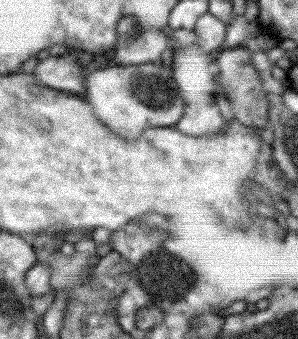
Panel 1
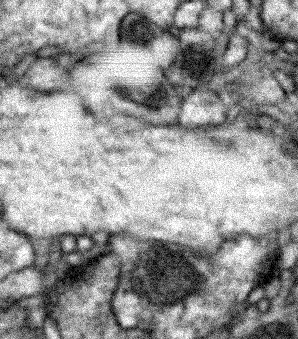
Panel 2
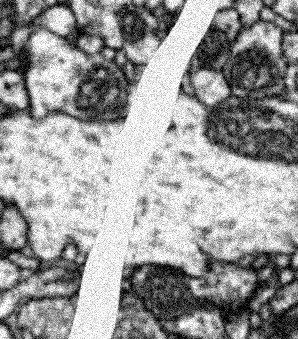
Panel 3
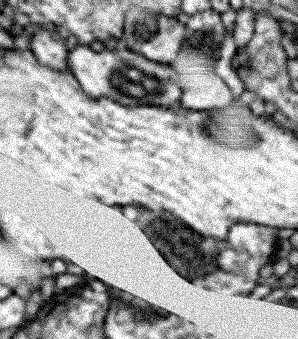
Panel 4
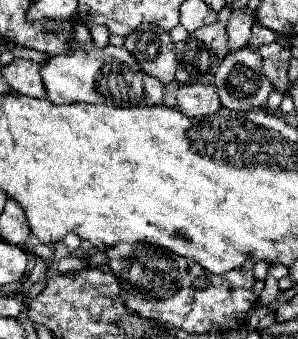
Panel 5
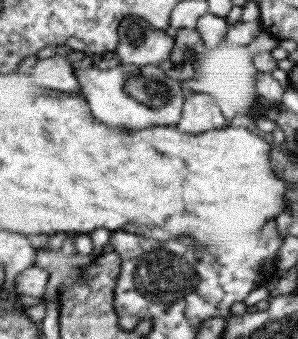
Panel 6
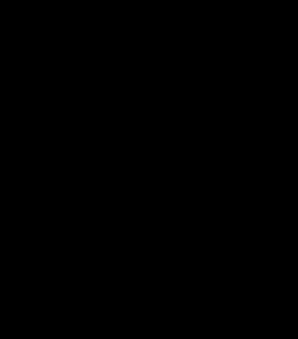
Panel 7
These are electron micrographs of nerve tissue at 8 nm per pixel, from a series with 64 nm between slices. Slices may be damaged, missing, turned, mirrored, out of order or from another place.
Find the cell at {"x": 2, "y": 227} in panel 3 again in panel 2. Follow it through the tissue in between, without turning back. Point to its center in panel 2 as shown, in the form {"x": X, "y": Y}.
{"x": 18, "y": 250}

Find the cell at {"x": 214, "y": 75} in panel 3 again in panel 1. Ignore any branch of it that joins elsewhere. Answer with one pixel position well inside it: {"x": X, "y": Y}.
{"x": 202, "y": 120}

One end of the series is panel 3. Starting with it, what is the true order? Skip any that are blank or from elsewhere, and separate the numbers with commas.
3, 5, 4, 2, 6, 1

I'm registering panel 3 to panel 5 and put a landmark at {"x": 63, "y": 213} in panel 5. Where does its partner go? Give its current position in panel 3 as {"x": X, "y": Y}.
{"x": 58, "y": 227}

